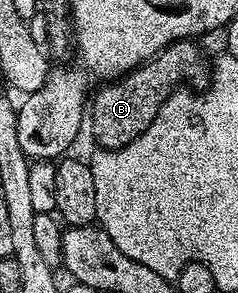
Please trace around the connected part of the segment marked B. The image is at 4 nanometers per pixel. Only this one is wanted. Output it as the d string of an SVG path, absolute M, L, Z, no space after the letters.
M177 39L165 50L157 52L148 63L118 79L104 82L100 86L103 88L94 92L89 103L89 127L91 123L91 131L102 150L116 151L145 133L153 117L157 117L161 105L180 85L190 85L199 93L206 91L213 78L213 67L197 44L189 39Z

